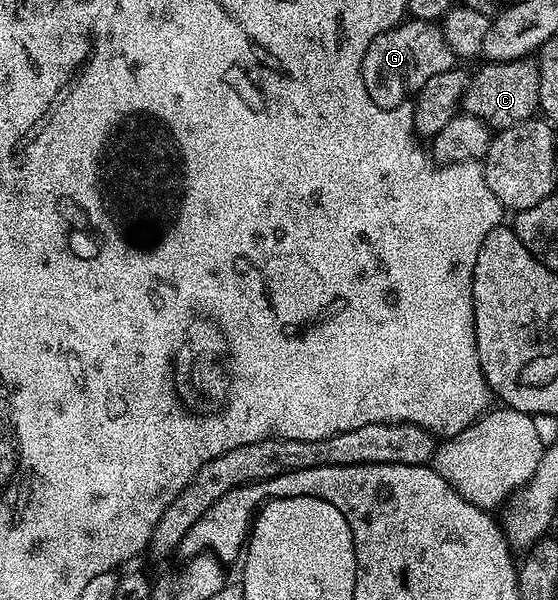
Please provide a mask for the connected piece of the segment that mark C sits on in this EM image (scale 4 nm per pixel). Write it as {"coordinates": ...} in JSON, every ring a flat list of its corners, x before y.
{"coordinates":[[531,57,513,62,484,64,477,74,471,75,468,91,464,93,462,110,480,118,493,131,506,130,512,125,535,119,540,110,540,68]]}

